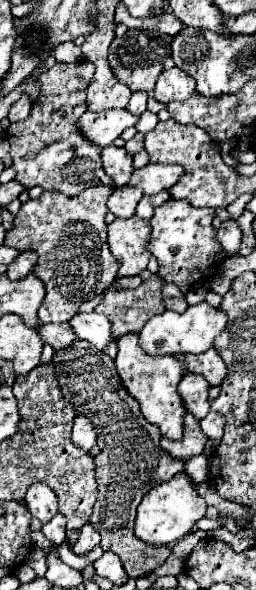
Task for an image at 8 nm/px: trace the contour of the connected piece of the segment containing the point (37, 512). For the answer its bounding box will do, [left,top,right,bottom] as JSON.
[26,483,58,523]

